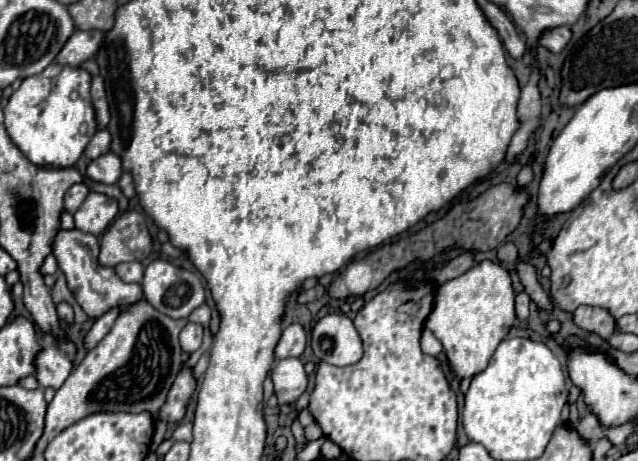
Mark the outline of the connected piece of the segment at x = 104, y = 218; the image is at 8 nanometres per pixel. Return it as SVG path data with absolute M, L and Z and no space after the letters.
M91 191L87 195L87 199L83 201L83 205L75 211L75 227L85 231L85 233L101 233L105 231L105 227L115 219L119 207L117 201L103 195L103 193L95 193Z

